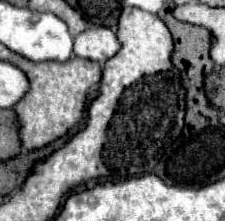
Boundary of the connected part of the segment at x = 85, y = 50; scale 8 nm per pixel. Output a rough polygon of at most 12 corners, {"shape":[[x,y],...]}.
{"shape":[[94,25],[74,39],[82,59],[106,63],[120,49],[116,33]]}

